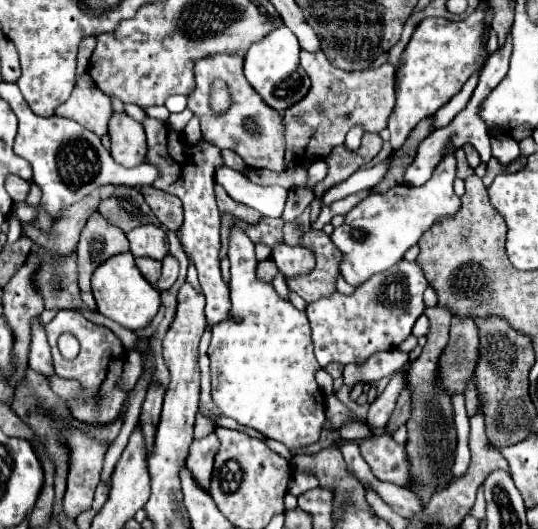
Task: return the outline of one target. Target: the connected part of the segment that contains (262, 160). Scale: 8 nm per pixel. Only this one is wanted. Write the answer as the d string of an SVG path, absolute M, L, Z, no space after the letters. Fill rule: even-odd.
M211 55L195 63L195 81L197 87L189 97L187 107L199 117L203 137L219 149L233 149L241 155L247 167L267 167L273 171L283 171L283 155L285 155L285 139L283 139L283 121L279 111L263 103L261 95L247 83L243 73L243 57L239 55ZM215 79L227 83L231 105L223 113L215 113L211 107L211 85Z

